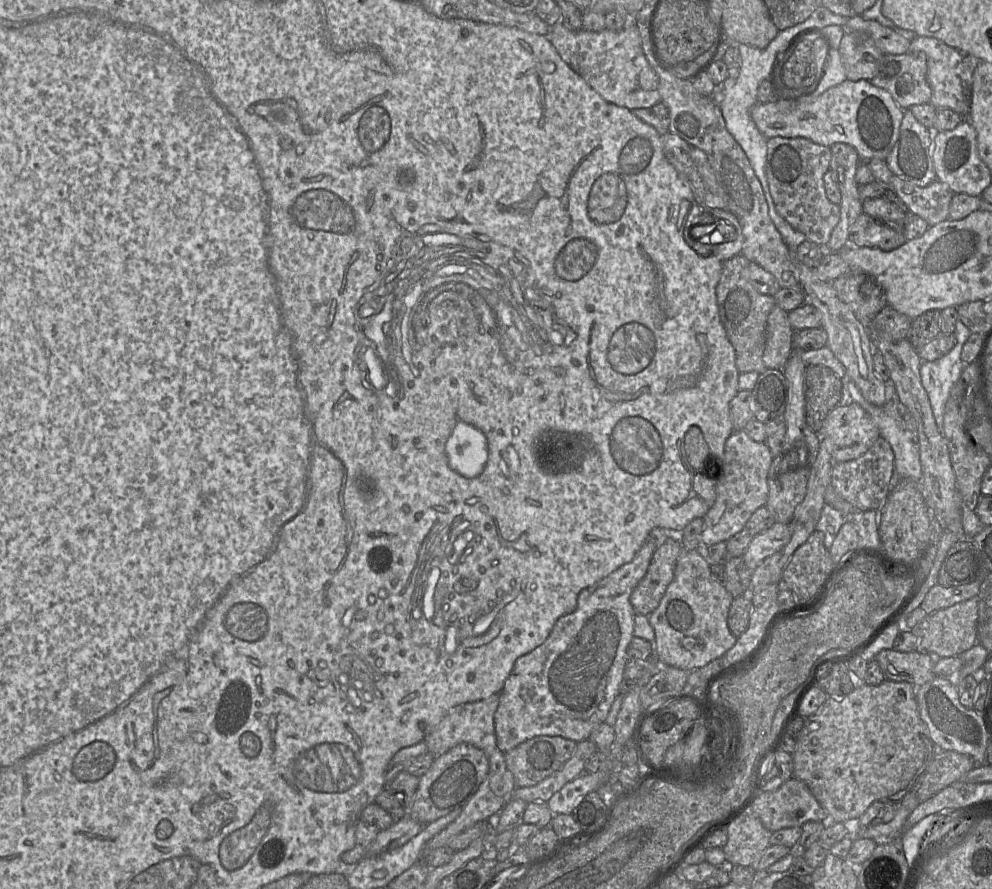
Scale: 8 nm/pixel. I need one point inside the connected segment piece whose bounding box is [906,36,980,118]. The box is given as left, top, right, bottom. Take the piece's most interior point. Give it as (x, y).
(950, 70)

